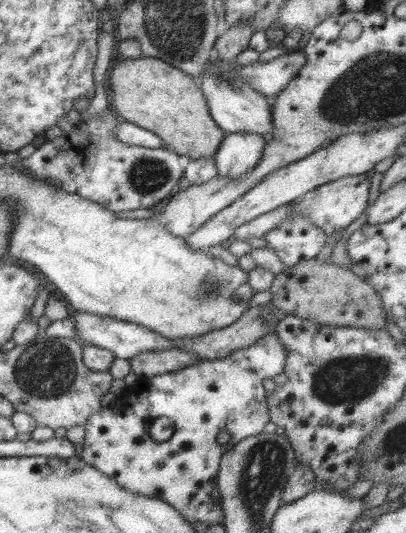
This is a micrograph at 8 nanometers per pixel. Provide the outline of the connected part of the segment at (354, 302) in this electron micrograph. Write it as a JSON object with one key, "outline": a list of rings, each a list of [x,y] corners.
{"outline":[[[316,258],[298,262],[294,266],[284,266],[278,274],[274,274],[272,284],[268,288],[269,302],[276,305],[285,315],[294,315],[299,319],[311,320],[326,326],[356,326],[378,330],[384,328],[385,312],[382,308],[379,294],[362,277],[352,273],[349,268],[340,267],[331,262]]]}

